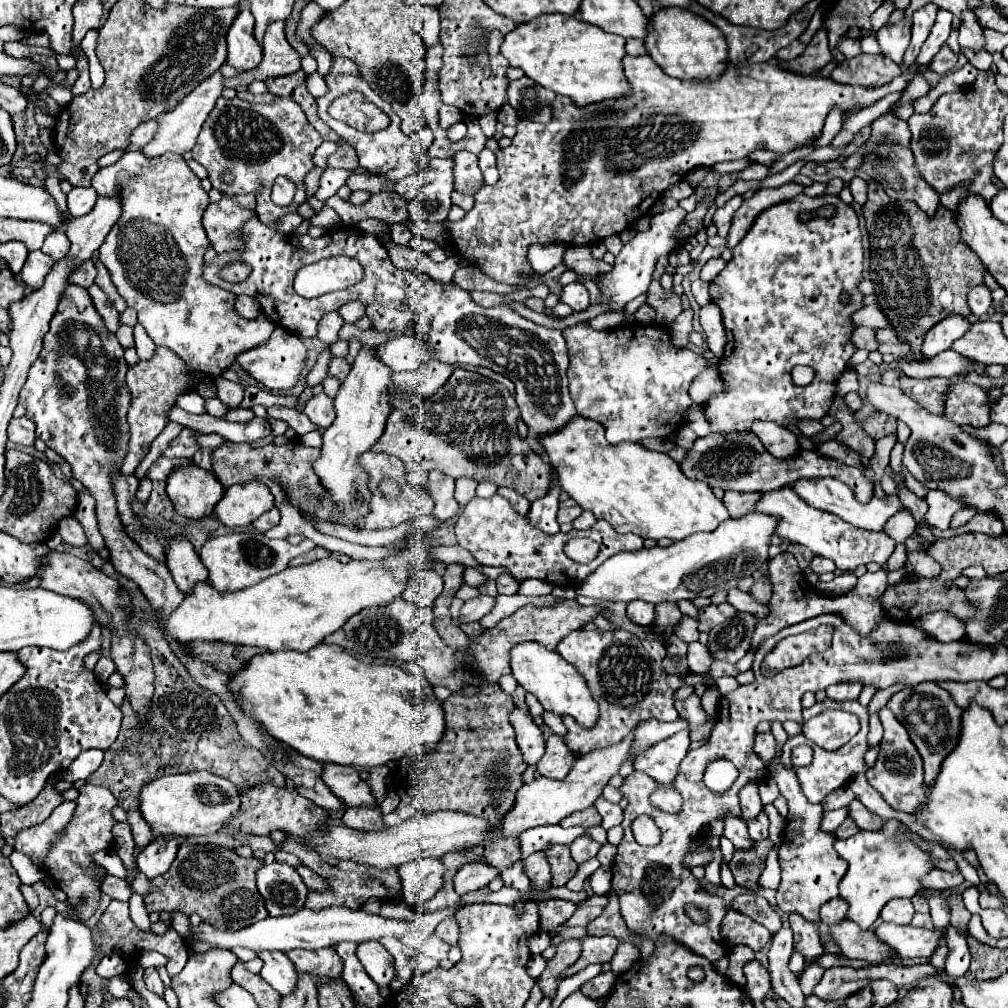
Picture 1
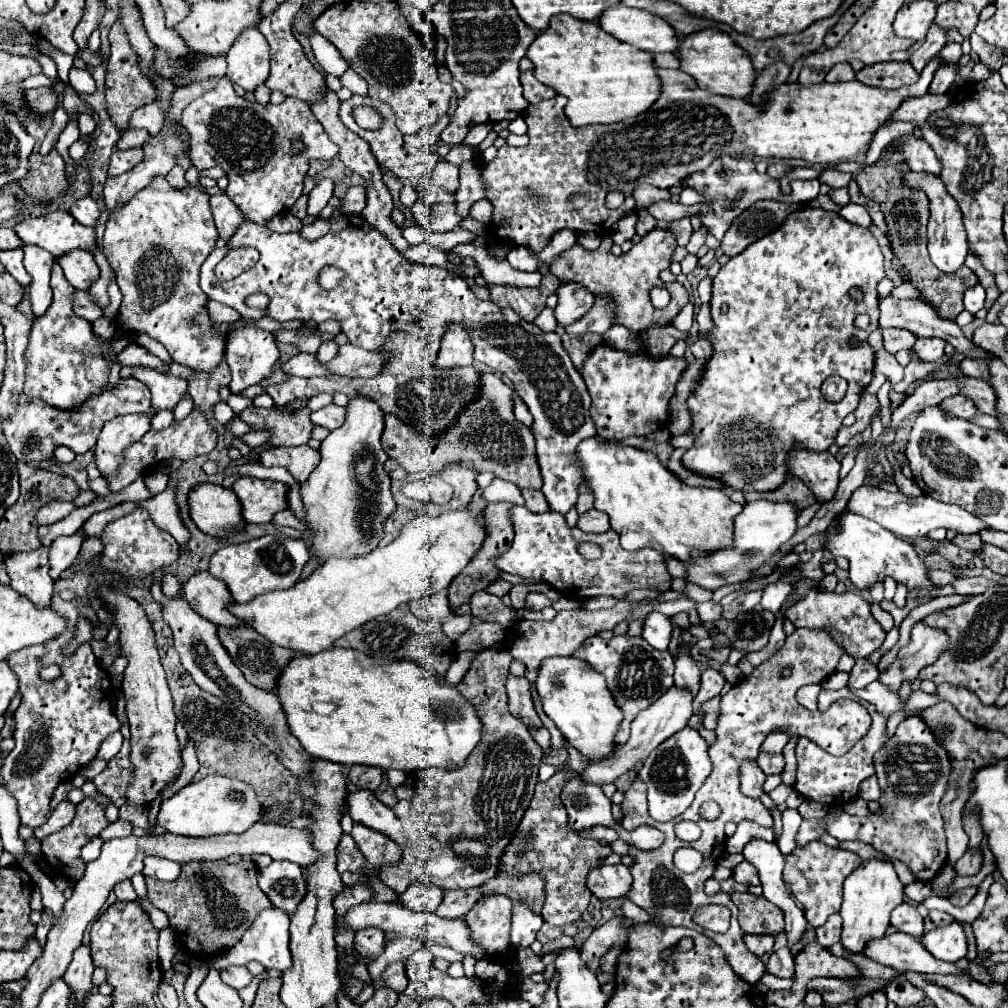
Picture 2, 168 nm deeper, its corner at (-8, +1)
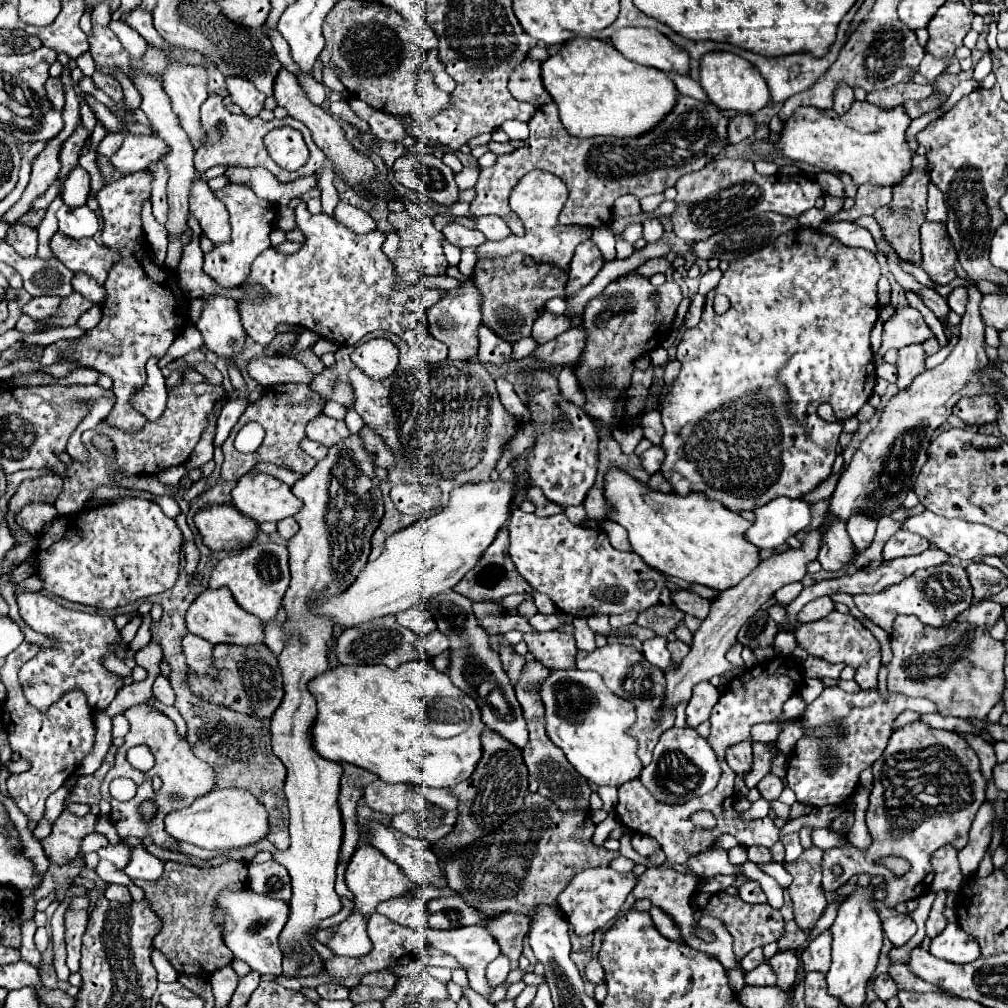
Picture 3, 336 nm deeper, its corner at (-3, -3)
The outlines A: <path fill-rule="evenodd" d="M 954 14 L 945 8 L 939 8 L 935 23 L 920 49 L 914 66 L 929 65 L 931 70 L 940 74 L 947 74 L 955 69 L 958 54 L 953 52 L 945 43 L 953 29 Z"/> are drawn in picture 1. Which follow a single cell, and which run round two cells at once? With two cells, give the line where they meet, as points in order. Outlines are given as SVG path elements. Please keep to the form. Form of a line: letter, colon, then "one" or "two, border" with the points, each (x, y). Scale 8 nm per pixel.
A: two, border (945, 43), (931, 58), (929, 64)

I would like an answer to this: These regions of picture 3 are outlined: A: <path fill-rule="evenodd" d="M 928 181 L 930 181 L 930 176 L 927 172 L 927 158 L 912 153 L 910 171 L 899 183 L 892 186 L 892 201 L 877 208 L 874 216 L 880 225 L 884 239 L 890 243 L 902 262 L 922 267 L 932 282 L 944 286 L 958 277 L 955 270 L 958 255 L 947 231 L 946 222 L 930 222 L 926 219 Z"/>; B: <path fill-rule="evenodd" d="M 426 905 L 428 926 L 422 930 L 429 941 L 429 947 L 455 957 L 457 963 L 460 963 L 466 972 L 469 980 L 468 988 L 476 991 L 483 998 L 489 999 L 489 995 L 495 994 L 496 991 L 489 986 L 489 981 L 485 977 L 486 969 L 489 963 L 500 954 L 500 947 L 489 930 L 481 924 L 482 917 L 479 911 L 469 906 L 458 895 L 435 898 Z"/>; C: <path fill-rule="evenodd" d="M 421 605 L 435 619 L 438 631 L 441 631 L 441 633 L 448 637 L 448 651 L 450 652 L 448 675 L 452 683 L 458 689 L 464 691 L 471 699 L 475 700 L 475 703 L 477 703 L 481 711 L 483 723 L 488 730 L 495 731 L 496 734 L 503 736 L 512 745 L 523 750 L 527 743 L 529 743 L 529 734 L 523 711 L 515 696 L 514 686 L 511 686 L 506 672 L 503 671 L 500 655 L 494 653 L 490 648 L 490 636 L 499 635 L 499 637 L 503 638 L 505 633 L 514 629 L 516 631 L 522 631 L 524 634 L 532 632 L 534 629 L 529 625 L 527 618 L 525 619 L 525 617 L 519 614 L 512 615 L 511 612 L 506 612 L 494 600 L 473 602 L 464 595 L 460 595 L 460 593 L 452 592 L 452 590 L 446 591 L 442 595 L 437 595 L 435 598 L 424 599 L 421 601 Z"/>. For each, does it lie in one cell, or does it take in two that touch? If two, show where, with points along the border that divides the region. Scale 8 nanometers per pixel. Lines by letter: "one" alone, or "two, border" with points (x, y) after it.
A: two, border (926, 219), (919, 228), (919, 248), (922, 266)
B: two, border (480, 924), (456, 926), (453, 929), (436, 929), (430, 925), (428, 926)
C: two, border (474, 602), (471, 610), (477, 623), (489, 636)

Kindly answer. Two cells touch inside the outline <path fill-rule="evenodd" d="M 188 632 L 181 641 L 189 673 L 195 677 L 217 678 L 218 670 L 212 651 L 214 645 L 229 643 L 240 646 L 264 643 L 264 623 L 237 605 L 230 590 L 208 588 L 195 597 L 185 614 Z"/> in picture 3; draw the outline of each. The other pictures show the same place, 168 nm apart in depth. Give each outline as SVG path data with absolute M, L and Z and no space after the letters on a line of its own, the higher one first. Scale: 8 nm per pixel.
M208 588L195 597L185 614L188 632L207 639L208 643L218 645L229 643L240 646L264 643L264 623L237 605L230 590Z
M187 632L181 641L183 655L189 673L195 677L217 678L218 670L212 651L214 646L208 643L207 639Z

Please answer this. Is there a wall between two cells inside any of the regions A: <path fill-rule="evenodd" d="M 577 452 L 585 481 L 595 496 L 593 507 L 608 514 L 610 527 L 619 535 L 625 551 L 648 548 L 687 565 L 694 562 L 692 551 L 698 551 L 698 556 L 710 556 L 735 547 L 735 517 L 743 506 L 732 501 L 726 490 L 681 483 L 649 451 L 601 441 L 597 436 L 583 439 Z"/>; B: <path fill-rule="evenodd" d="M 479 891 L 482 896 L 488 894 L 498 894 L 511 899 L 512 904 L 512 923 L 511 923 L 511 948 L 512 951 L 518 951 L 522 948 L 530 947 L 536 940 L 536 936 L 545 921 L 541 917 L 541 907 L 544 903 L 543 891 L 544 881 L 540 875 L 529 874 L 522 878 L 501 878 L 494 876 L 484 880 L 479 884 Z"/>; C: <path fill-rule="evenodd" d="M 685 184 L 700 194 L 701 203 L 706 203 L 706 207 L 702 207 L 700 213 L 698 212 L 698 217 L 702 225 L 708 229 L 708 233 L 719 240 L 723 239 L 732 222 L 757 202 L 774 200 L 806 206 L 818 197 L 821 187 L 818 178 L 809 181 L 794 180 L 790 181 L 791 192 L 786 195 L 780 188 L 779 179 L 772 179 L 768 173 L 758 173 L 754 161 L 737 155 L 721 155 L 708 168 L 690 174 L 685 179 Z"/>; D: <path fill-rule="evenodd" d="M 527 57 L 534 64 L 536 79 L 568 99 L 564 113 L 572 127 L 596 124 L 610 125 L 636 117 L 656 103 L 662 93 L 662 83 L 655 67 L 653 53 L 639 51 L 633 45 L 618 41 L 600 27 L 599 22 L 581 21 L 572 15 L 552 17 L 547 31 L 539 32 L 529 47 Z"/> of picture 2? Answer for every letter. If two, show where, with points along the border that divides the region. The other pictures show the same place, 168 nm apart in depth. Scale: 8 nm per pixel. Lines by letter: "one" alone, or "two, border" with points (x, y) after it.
A: one
B: two, border (513, 903), (515, 901), (522, 901), (540, 915)
C: one
D: one

